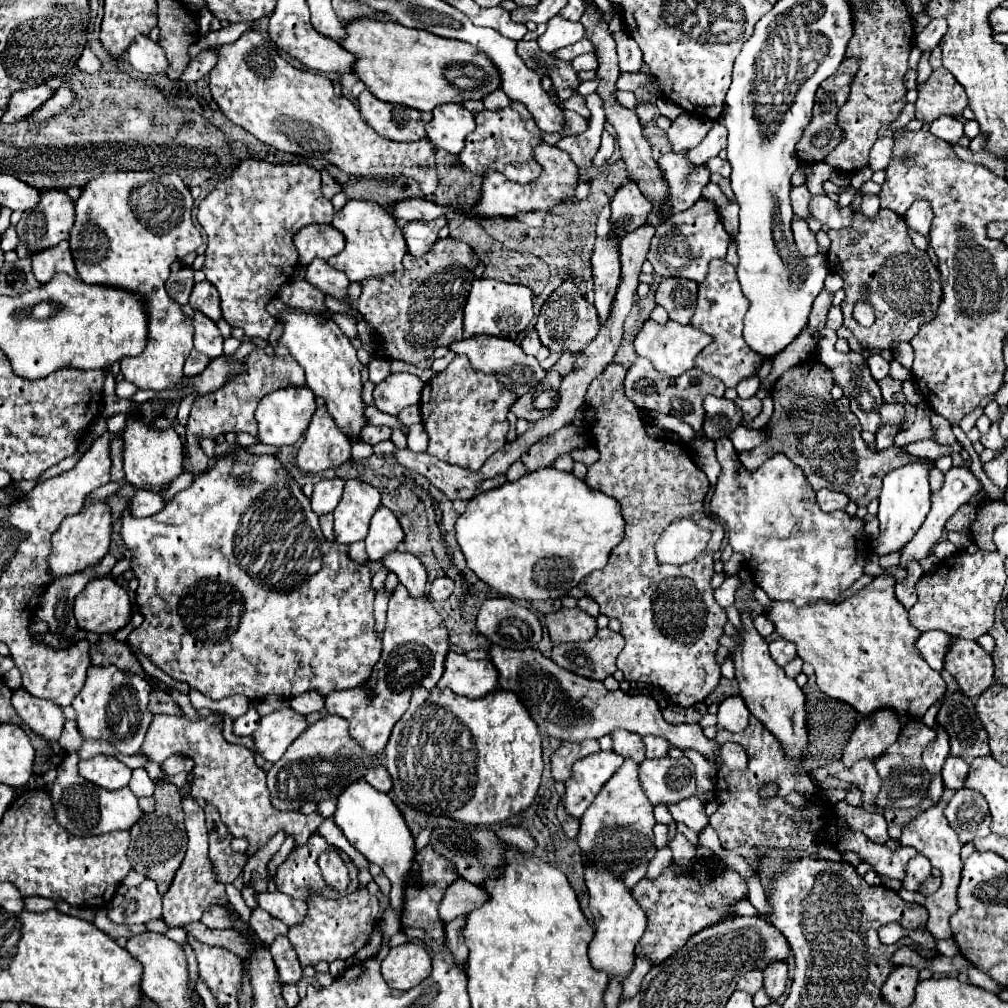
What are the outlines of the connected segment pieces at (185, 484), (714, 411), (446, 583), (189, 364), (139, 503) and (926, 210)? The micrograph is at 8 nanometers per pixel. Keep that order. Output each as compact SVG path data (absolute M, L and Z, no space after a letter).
M185 472L180 475L180 477L174 480L169 485L170 487L163 493L165 502L169 502L177 492L181 491L182 489L188 488L192 484L193 480L194 476L189 472Z
M708 395L704 399L706 409L706 423L704 423L704 435L710 439L728 437L742 421L742 411L728 399L718 399L714 395Z
M450 577L434 579L432 587L430 587L430 599L434 599L434 601L446 601L452 595L452 589L454 589L454 581Z
M193 349L192 353L188 355L186 363L184 363L184 375L186 375L186 377L194 377L194 375L202 373L202 371L206 369L208 361L210 361L210 359L208 359L206 355L202 355L202 353Z
M136 491L136 495L130 499L128 511L130 515L142 519L158 513L164 507L162 495L154 495L154 491Z
M918 199L918 201L914 201L910 207L908 207L908 211L906 211L906 215L904 215L904 221L910 225L910 227L914 227L918 233L922 233L924 237L930 233L930 223L932 223L932 209L930 209L930 203L928 201L924 201L924 199Z

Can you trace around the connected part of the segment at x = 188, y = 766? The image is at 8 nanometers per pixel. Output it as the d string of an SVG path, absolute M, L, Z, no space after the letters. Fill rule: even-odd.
M172 755L172 757L168 757L160 767L162 767L162 771L164 771L166 775L176 775L176 773L180 773L180 771L188 773L188 771L192 771L192 759L184 757L184 755Z

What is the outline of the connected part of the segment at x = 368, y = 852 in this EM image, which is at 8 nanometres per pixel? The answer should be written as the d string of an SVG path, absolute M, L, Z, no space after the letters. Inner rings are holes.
M364 781L352 783L338 797L338 809L334 813L334 823L342 829L344 837L352 843L352 847L360 851L368 863L378 865L384 871L384 875L392 881L390 905L400 911L404 903L404 879L414 863L416 847L414 847L414 837L402 813L394 805L394 801L386 793L374 791Z

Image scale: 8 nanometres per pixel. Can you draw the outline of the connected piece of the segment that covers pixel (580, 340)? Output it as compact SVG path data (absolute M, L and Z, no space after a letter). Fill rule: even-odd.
M572 279L564 281L558 289L554 289L554 293L542 305L538 321L536 321L536 331L540 335L542 345L548 347L552 353L584 351L586 345L598 333L598 327L600 327L600 321L598 321L596 307L584 299L584 295L580 293L580 289L576 287L576 283Z

